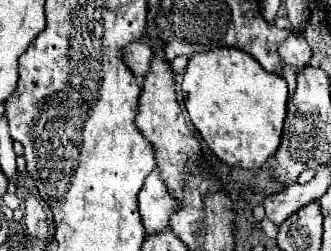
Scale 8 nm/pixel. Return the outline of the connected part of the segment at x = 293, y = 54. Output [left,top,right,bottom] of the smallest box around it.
[278,32,312,68]

